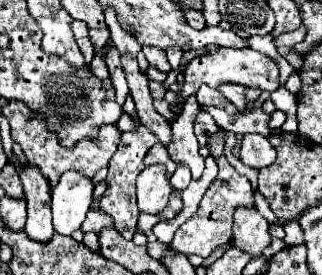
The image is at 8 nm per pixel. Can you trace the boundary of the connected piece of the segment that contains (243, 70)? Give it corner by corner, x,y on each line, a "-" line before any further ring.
218,48
214,52
208,52
204,56
196,56
186,72
184,72
184,84
182,84
182,90
180,90
180,96
182,100
186,100
190,94
196,94
198,92
198,86
200,84
208,84
212,88
218,88
220,84
226,84
226,82
236,82
236,84
242,84
242,86
250,86
250,88
260,88
260,90
268,90
268,92
274,92
280,88
280,68
278,64
262,54
262,52
256,52
252,48
242,48
242,50
236,50
236,48

